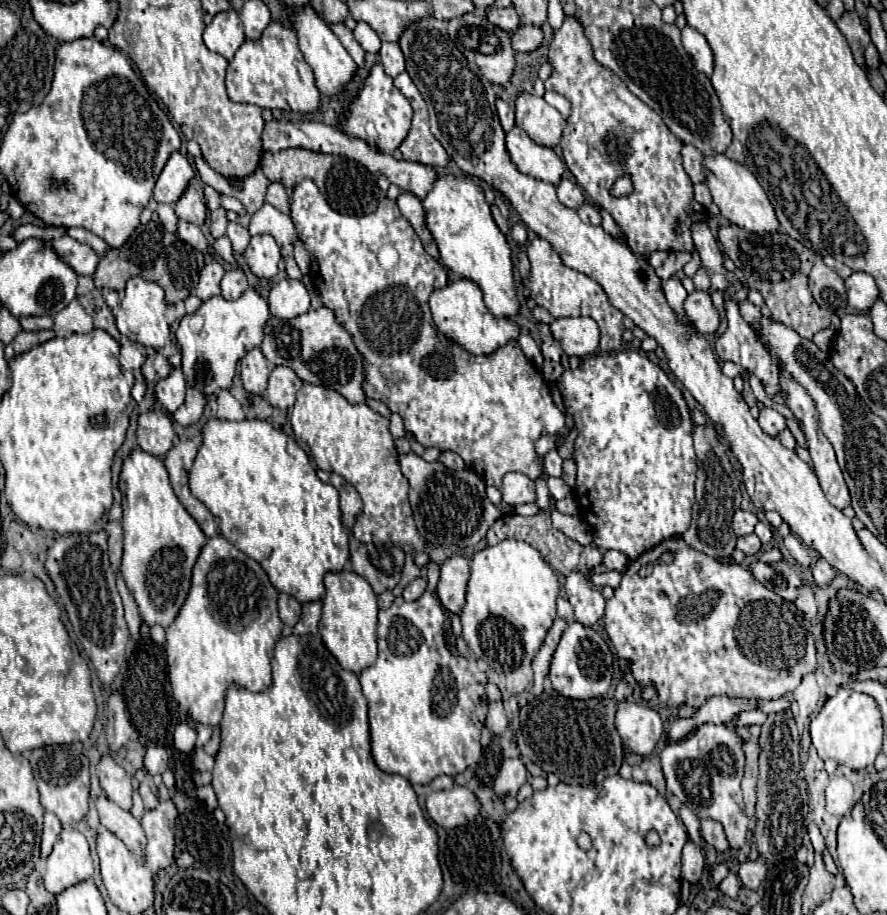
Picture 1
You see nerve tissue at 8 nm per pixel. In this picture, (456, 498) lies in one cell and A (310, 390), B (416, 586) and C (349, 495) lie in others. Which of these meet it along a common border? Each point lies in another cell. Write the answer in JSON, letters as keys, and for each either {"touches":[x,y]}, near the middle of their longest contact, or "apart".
{"A":{"touches":[410,503]},"B":"apart","C":"apart"}

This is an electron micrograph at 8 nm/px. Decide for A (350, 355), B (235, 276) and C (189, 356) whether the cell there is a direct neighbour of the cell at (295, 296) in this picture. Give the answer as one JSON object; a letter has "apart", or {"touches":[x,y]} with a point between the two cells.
{"A":{"touches":[289,318]},"B":"apart","C":{"touches":[268,307]}}

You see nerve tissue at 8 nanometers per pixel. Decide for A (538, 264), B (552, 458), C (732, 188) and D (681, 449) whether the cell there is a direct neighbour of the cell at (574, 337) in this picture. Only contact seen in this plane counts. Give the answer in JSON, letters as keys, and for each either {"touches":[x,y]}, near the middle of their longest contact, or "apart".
{"A":{"touches":[585,316]},"B":"apart","C":"apart","D":{"touches":[589,355]}}

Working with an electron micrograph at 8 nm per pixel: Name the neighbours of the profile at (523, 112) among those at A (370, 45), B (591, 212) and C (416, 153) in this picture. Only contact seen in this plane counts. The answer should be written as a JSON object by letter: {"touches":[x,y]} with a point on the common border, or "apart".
{"A":"apart","B":"apart","C":"apart"}

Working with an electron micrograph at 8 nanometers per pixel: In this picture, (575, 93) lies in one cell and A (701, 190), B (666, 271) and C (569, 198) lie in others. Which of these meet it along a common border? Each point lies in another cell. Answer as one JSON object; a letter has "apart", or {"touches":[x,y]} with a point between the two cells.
{"A":{"touches":[696,200]},"B":{"touches":[680,251]},"C":{"touches":[580,186]}}

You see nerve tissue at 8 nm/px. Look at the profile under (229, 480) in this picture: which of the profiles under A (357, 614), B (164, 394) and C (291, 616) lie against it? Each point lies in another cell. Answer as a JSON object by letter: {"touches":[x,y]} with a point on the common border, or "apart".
{"A":{"touches":[324,577]},"B":"apart","C":{"touches":[291,595]}}

